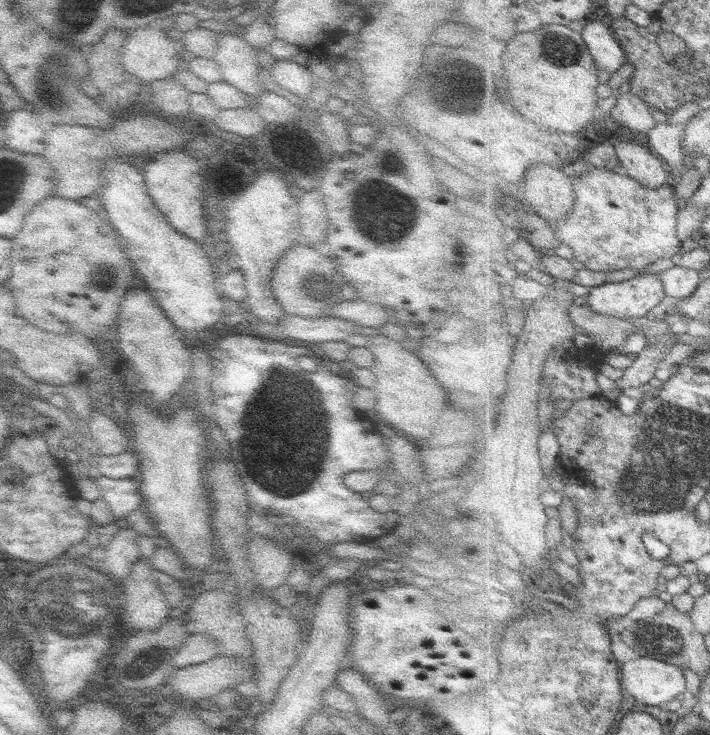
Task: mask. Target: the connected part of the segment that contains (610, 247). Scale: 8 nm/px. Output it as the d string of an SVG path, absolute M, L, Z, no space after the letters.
M597 168L573 179L577 192L575 207L569 212L568 218L558 220L554 229L564 244L574 250L575 260L585 264L596 272L610 272L632 268L639 275L664 258L674 258L682 254L682 242L678 234L680 217L680 201L673 184L660 188L649 188L638 182L624 170L616 171L609 168Z

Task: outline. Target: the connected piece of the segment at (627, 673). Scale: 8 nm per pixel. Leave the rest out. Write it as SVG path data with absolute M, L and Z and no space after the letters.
M638 656L623 663L622 682L636 702L650 706L665 707L688 690L682 667L656 657Z

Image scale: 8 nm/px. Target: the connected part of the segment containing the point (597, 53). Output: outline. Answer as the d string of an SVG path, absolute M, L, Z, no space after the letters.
M594 16L584 22L583 37L602 72L616 74L627 64L627 54L612 28Z

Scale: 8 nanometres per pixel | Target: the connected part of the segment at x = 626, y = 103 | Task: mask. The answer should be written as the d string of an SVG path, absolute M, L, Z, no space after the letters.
M631 91L617 94L617 98L617 105L609 113L616 122L622 124L628 136L650 135L658 123L650 112L651 106Z

